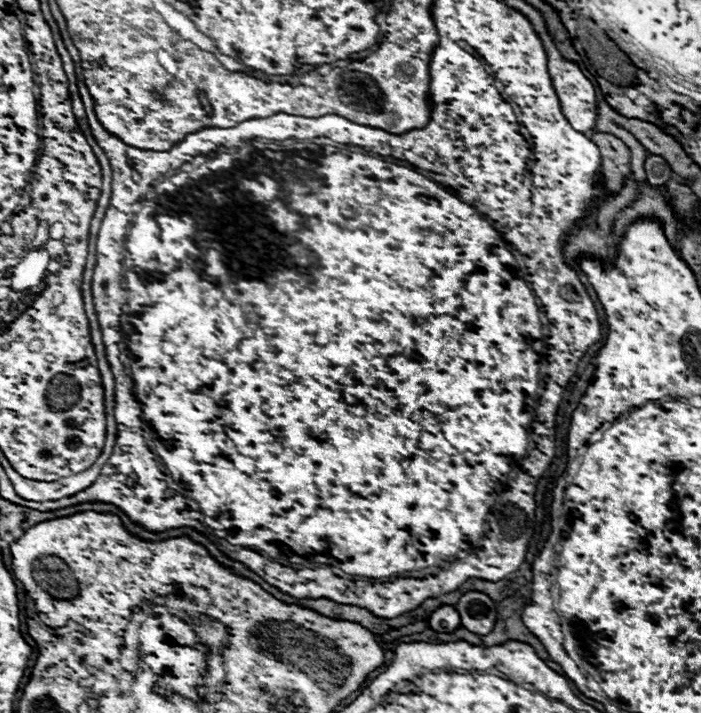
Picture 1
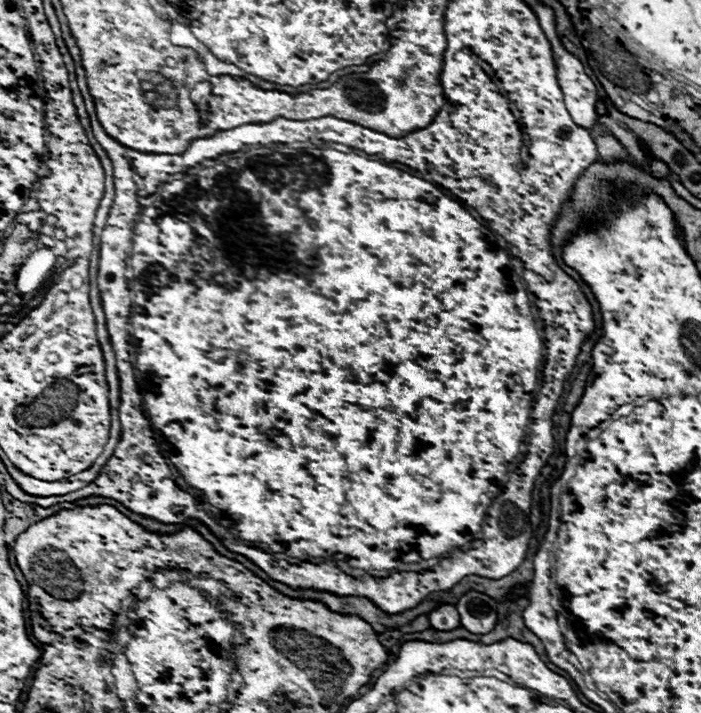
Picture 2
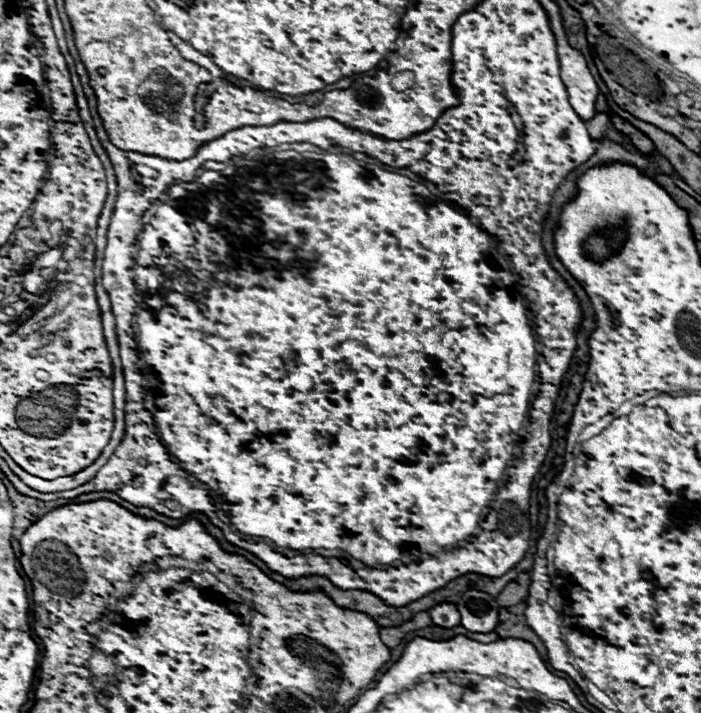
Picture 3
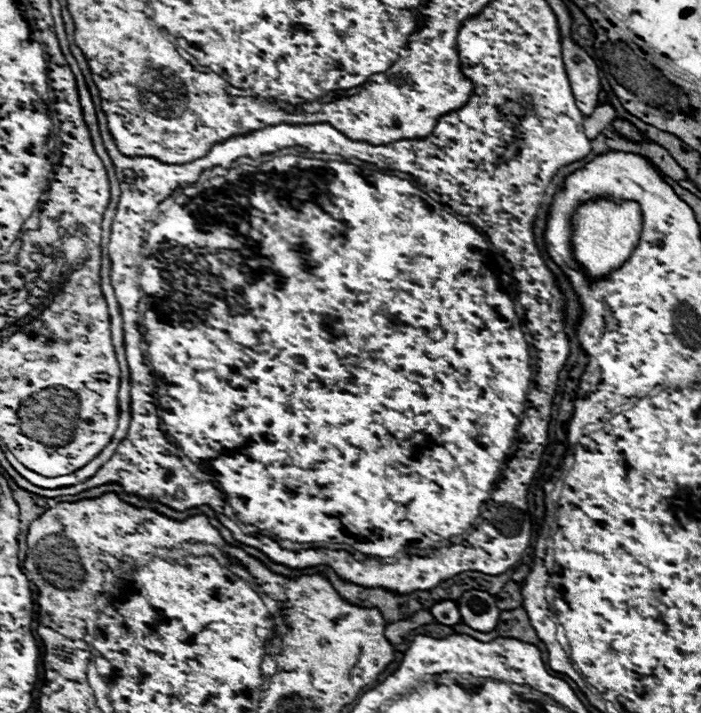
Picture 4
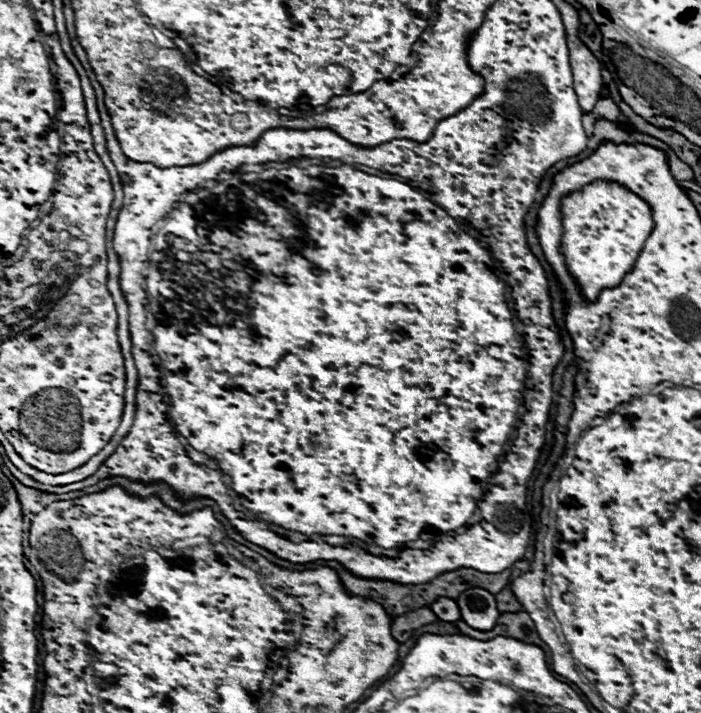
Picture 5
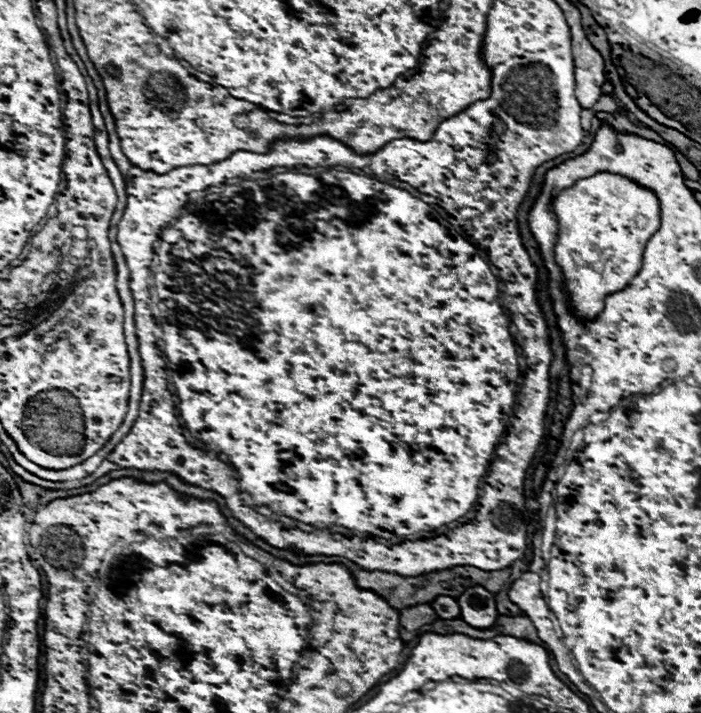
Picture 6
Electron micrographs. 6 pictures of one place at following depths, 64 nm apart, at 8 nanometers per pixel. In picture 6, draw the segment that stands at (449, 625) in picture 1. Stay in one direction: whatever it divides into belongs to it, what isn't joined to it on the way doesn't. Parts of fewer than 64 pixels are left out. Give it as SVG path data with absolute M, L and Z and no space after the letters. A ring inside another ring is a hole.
M438 596L430 606L438 614L438 618L452 620L452 618L460 616L460 606L458 606L456 600L450 600L450 596Z

